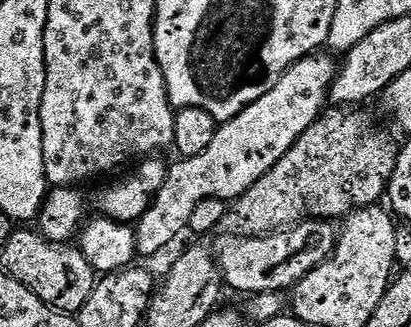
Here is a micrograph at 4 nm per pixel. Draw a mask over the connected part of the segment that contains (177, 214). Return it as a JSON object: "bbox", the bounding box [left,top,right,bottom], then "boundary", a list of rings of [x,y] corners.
{"bbox":[134,52,336,259],"boundary":[[[315,52],[292,63],[270,92],[265,93],[255,103],[248,105],[239,115],[233,116],[232,119],[219,125],[216,136],[212,136],[212,144],[208,144],[208,148],[204,148],[204,152],[200,152],[200,156],[182,158],[175,166],[171,165],[167,169],[166,179],[160,192],[154,194],[150,207],[136,223],[134,235],[139,255],[143,259],[160,253],[165,246],[172,245],[182,233],[184,235],[187,233],[192,211],[196,209],[196,204],[200,204],[200,200],[209,198],[233,200],[244,192],[248,192],[248,188],[252,188],[252,184],[256,184],[256,180],[260,180],[260,176],[267,174],[296,144],[296,140],[300,140],[300,136],[304,136],[304,132],[308,132],[311,124],[318,121],[324,110],[322,105],[327,105],[330,85],[334,82],[336,73],[336,62],[329,58],[329,56],[331,57],[329,53],[326,53],[327,55],[324,53],[326,52]]]}

